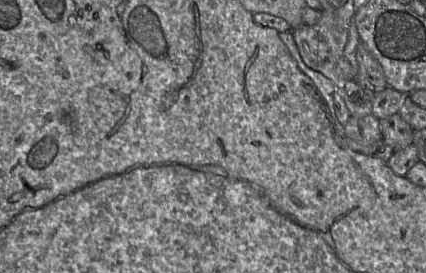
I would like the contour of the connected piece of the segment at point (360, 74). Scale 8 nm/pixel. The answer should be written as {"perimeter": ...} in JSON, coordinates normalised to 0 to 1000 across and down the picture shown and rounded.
{"perimeter":[[[847,147],[836,183],[836,209],[840,220],[836,304],[854,333],[880,344],[913,319],[894,238]]]}

